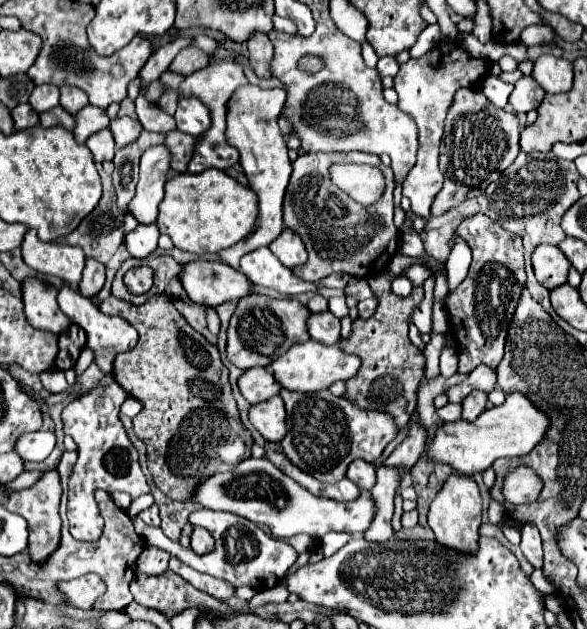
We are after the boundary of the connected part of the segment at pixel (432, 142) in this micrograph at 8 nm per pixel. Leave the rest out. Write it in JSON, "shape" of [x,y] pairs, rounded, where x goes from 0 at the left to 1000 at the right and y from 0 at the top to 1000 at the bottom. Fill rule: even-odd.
{"shape":[[[746,68],[722,91],[698,94],[681,103],[678,119],[671,122],[671,145],[678,148],[678,173],[685,173],[705,189],[712,202],[712,227],[716,227],[709,262],[692,278],[688,300],[685,300],[685,310],[695,313],[702,323],[705,342],[729,348],[733,326],[746,300],[753,300],[756,278],[746,269],[746,243],[750,243],[750,224],[756,211],[760,176],[773,157],[777,141],[780,138],[818,138],[818,129],[828,119],[831,119],[831,97],[801,91],[777,68]]]}

